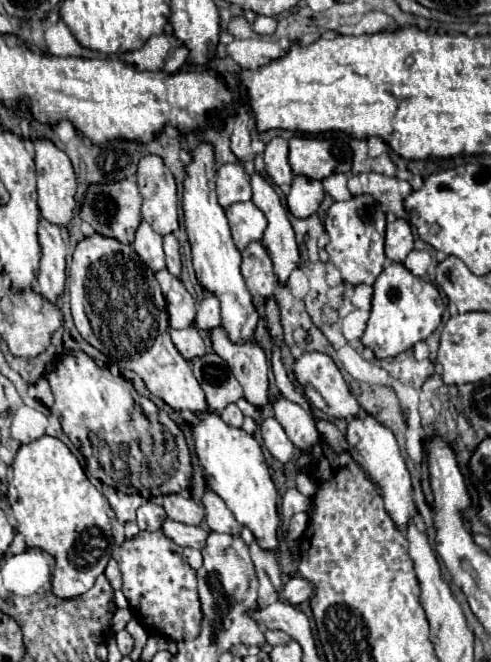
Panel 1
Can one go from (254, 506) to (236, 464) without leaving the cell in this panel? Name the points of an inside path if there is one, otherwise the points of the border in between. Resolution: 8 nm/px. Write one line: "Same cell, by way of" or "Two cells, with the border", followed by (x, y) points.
Same cell, by way of (249, 485)

